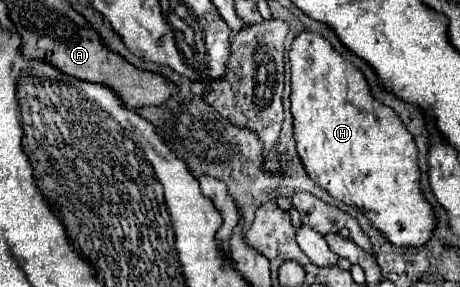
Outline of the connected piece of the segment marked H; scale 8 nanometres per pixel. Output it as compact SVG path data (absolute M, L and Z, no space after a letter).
M300 32L290 46L290 68L292 68L292 118L296 152L302 160L306 174L322 186L332 198L362 210L368 222L388 238L394 246L420 248L424 246L434 228L436 214L430 202L424 198L420 188L418 150L414 136L404 128L392 108L382 106L370 96L368 82L360 70L346 62L332 44L316 32Z

